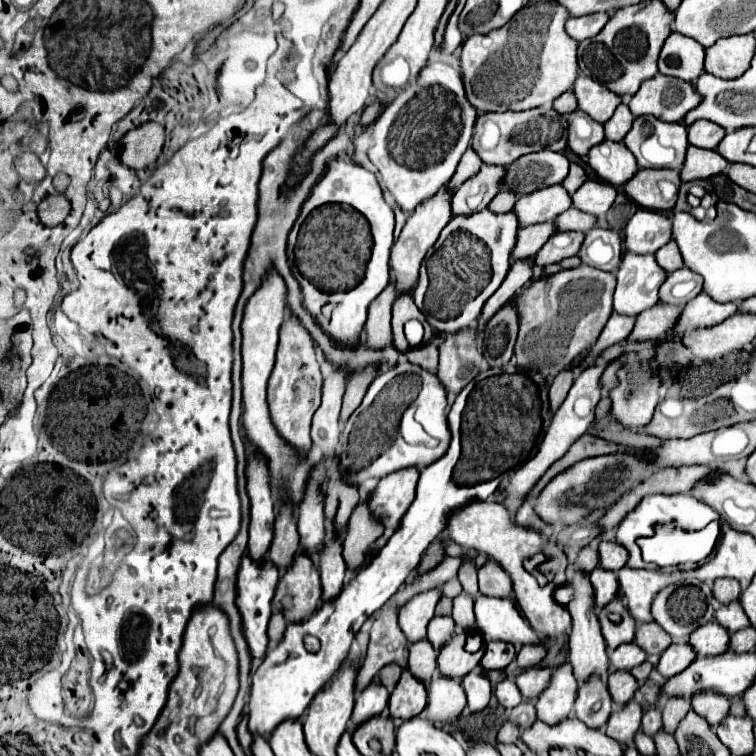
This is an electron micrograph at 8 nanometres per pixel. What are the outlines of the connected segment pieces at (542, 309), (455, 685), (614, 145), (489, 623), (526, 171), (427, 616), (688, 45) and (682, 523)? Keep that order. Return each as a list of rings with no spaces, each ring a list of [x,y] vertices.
[[[579,265],[577,269],[559,271],[557,275],[551,275],[549,279],[545,277],[531,279],[511,299],[519,315],[519,335],[515,343],[517,367],[523,371],[541,371],[543,367],[553,365],[553,373],[557,373],[561,371],[561,367],[573,365],[579,355],[591,349],[591,345],[597,341],[599,333],[603,331],[609,315],[613,313],[613,291],[615,291],[615,275],[589,265]]]
[[[435,675],[429,689],[427,689],[427,719],[433,725],[445,725],[457,719],[463,709],[467,707],[467,697],[459,681],[445,679],[441,675]]]
[[[607,139],[589,149],[589,165],[603,181],[615,187],[627,183],[637,171],[633,153],[623,143]]]
[[[477,597],[477,631],[483,641],[505,641],[513,645],[541,645],[541,637],[531,629],[513,601],[497,597]]]
[[[537,151],[515,159],[501,181],[503,189],[513,191],[515,195],[529,195],[533,191],[561,183],[569,173],[569,161],[561,153]]]
[[[427,591],[413,597],[401,611],[399,611],[399,627],[407,637],[407,643],[413,645],[417,639],[425,639],[427,623],[433,617],[435,605],[441,597],[441,591]]]
[[[671,33],[659,53],[659,73],[683,81],[695,81],[703,71],[703,47],[681,33]]]
[[[681,493],[681,495],[651,495],[651,497],[645,497],[625,519],[623,523],[619,525],[619,531],[617,531],[617,543],[619,545],[625,545],[625,549],[629,551],[629,561],[627,561],[627,567],[653,567],[649,563],[645,563],[641,559],[641,551],[639,547],[635,545],[635,539],[637,537],[649,537],[655,533],[655,529],[659,525],[675,525],[679,529],[685,529],[685,531],[698,531],[703,529],[707,523],[719,519],[719,515],[705,503],[701,503],[699,499],[695,499],[693,495],[689,493]]]

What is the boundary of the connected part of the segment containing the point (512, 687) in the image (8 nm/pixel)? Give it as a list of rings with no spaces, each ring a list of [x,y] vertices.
[[[501,681],[495,689],[495,695],[499,699],[499,703],[505,707],[505,709],[513,709],[517,707],[519,703],[523,703],[523,695],[517,691],[517,685],[513,681]]]

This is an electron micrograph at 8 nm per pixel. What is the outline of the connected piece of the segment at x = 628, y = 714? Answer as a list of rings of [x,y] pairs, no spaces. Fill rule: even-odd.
[[[631,701],[625,707],[613,709],[609,721],[607,721],[607,735],[615,741],[619,741],[621,745],[631,747],[633,745],[633,737],[641,727],[641,705]]]

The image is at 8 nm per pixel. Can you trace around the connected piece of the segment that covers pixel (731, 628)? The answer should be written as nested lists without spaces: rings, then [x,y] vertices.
[[[739,601],[721,605],[721,607],[715,611],[715,619],[717,619],[717,623],[719,623],[721,627],[725,627],[729,633],[741,631],[741,629],[745,629],[745,627],[751,625]]]

